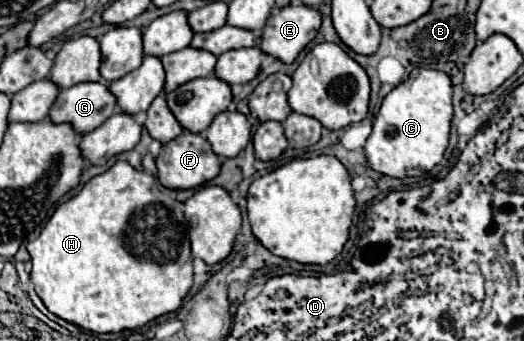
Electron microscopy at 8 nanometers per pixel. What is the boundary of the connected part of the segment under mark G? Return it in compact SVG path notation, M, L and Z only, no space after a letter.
M86 82L62 90L50 108L52 124L70 124L76 134L98 128L116 112L116 100L106 84Z

